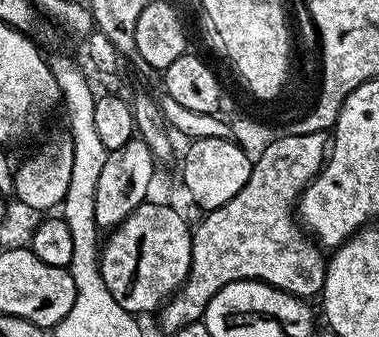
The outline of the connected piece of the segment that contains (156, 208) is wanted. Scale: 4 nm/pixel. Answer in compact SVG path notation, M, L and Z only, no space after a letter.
M141 203L119 227L105 236L100 247L98 268L108 285L108 293L116 297L120 309L128 309L135 317L143 317L160 307L189 277L192 261L192 227L174 207L166 203Z

